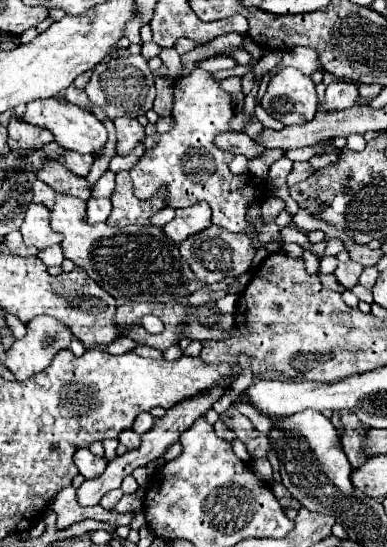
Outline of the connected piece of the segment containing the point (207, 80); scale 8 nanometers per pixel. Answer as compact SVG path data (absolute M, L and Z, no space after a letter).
M196 69L188 77L180 77L174 85L174 107L172 117L176 121L174 129L160 135L158 143L148 149L140 161L130 169L134 181L134 195L142 201L152 199L160 189L164 191L166 207L182 209L200 201L212 207L212 223L224 227L232 233L244 233L252 239L254 247L260 249L256 229L246 219L248 207L252 203L262 203L266 195L266 185L256 185L250 175L232 175L228 169L234 159L232 153L218 149L212 141L218 133L230 131L230 119L234 117L230 93L220 89L218 81L210 71Z

